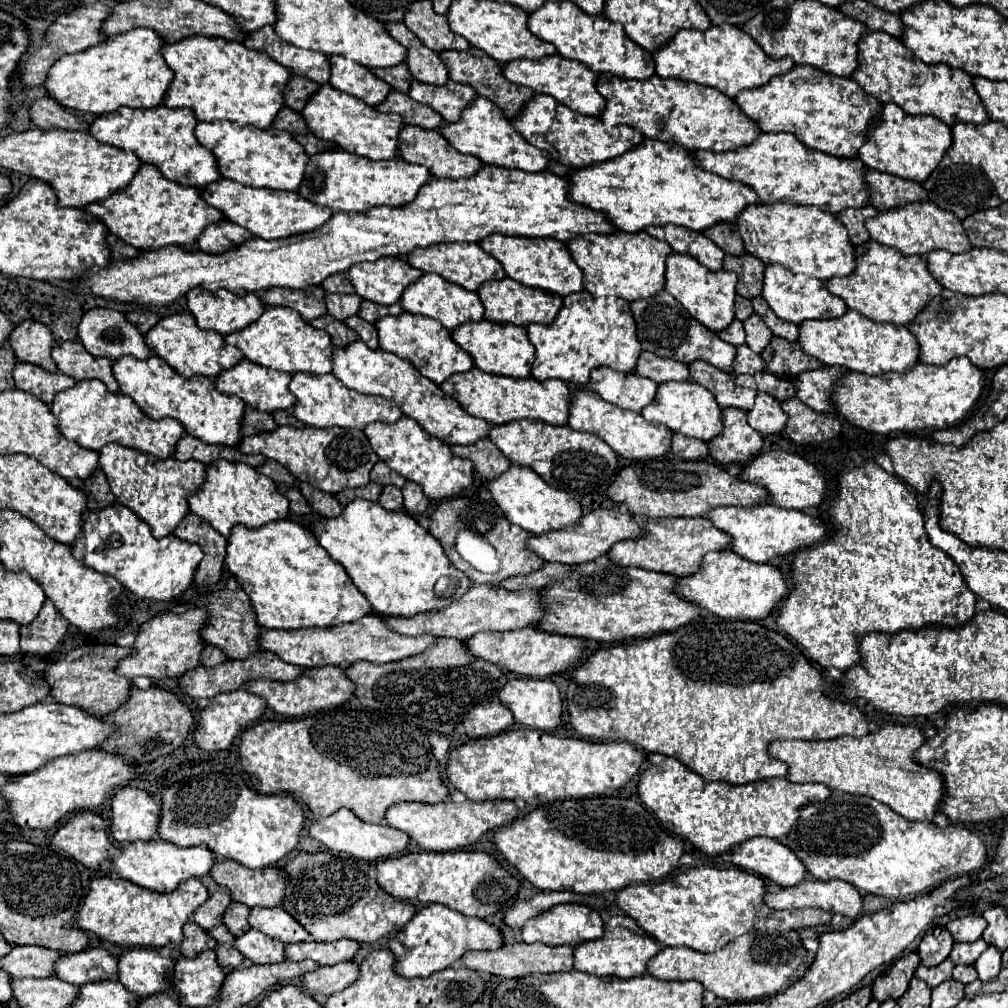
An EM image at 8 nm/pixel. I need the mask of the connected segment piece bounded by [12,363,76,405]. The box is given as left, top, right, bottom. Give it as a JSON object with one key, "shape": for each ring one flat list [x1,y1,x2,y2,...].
{"shape":[[18,363,12,371,12,377,14,377,16,389,32,393,46,405,52,403,56,393,76,385,76,381,64,373,48,373,30,363]]}

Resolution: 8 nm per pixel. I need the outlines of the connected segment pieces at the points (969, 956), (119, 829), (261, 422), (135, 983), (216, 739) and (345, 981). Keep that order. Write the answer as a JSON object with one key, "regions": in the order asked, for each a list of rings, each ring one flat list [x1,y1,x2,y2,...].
{"regions":[[[978,939,974,943,954,943,950,959,954,965,972,965,986,947,988,943,984,939]],[[126,785,110,801,110,833,122,845,136,839,152,839,158,829,158,819,160,805,138,787]],[[250,405,244,407,244,419,242,419,242,429,240,435,258,435,258,433,268,433,274,431,278,425,274,423,270,413,262,413,252,409]],[[128,949,118,957,118,981,134,995,148,997,168,987,172,967,174,961,170,957,162,957,156,949]],[[238,689,238,691,232,691,232,693,222,693,218,697,212,697,208,701,208,705,200,711,198,715,198,721,196,721,196,727,192,731,194,735,194,741,200,749,204,751,220,751,220,749,228,749,234,739,246,729,250,727,250,723,258,721,262,717,266,709,266,703,258,697,258,695,250,695,248,691,244,689]],[[346,961,346,963,336,963,332,967,320,967,320,971,310,971,302,979,308,993,332,995,336,991,346,989,356,977,358,977,358,965]]]}

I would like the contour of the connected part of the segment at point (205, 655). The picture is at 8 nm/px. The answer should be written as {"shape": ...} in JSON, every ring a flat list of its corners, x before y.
{"shape":[[206,645,204,651,202,651,202,665,220,665,224,663,226,655,218,649,218,647,212,647,212,645]]}

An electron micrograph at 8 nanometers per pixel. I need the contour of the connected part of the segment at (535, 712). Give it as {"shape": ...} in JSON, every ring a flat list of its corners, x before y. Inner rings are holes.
{"shape":[[508,679,498,699,524,727,550,731,560,725,560,693,550,679]]}

